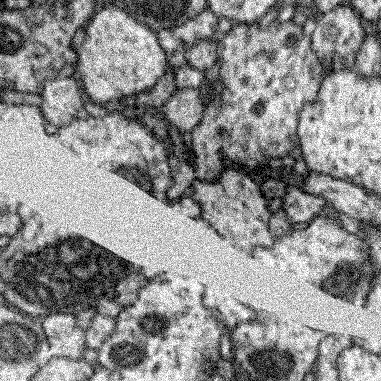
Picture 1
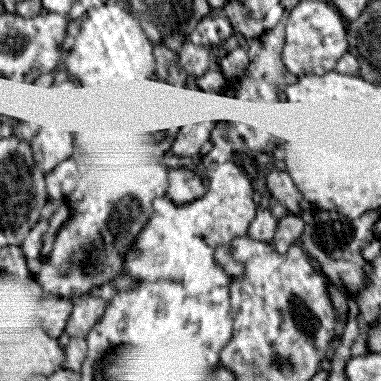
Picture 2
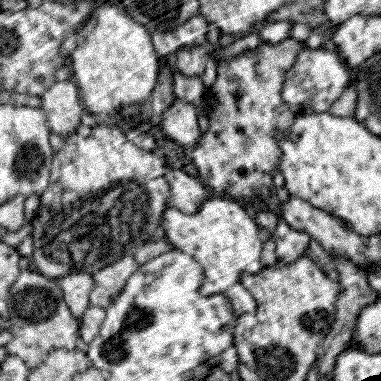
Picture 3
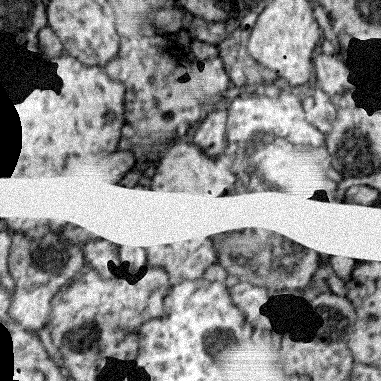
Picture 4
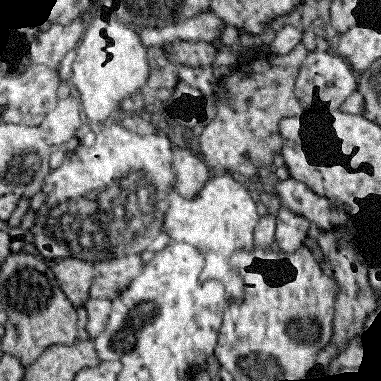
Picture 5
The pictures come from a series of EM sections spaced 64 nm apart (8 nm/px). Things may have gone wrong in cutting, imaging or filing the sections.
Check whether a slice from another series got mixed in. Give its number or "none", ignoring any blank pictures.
none

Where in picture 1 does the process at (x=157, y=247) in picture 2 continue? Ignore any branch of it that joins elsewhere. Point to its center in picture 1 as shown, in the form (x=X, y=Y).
(x=235, y=208)

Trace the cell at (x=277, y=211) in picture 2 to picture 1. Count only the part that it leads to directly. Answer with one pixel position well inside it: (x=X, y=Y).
(x=273, y=189)

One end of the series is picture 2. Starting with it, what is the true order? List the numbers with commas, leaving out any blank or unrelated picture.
2, 4, 5, 3, 1

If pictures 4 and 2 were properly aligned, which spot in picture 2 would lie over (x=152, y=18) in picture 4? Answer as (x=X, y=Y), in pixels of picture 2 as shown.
(x=244, y=60)

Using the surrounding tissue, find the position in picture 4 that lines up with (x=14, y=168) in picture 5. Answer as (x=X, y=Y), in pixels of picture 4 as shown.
(x=364, y=160)

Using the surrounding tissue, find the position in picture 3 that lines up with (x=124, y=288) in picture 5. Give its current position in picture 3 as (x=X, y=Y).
(x=116, y=292)

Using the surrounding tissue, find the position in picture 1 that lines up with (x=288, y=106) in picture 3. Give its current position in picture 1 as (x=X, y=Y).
(x=316, y=57)

